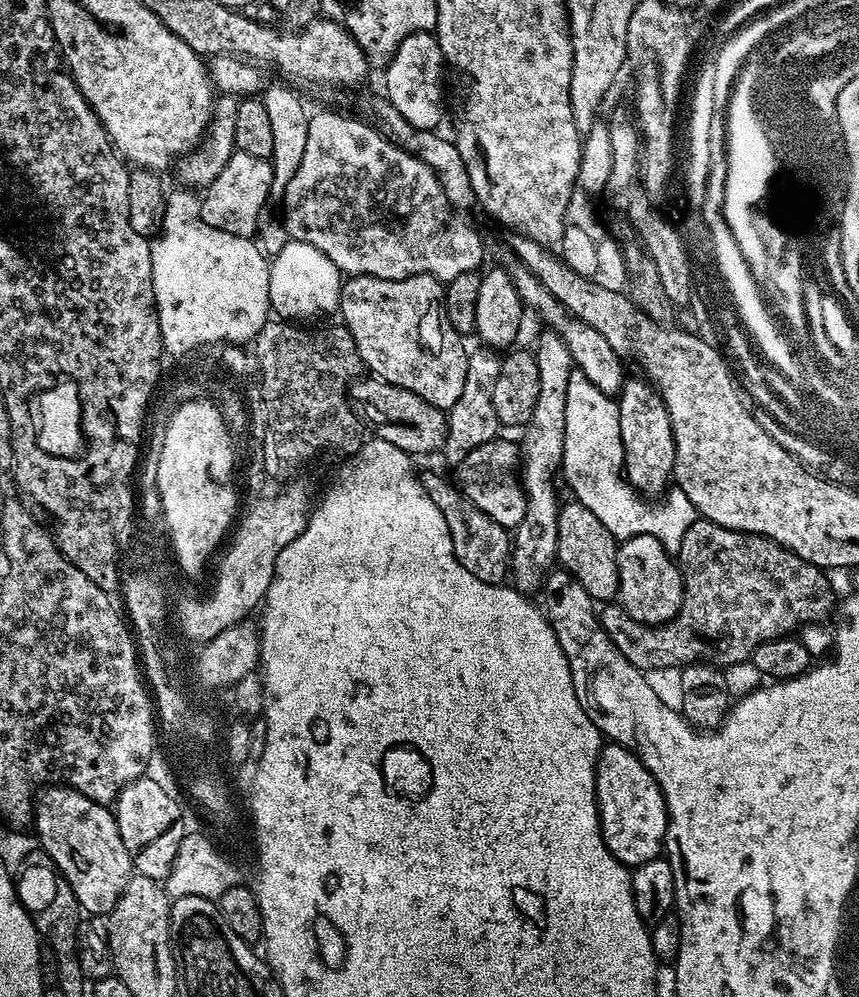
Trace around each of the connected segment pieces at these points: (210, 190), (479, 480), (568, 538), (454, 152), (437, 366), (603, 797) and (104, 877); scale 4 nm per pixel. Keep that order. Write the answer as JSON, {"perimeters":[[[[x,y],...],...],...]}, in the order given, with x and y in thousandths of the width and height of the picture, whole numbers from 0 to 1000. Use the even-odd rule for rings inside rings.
{"perimeters":[[[[274,151],[258,173],[246,186],[236,190],[233,214],[249,231],[263,231],[263,235],[297,238],[303,212],[317,193],[317,160],[295,158],[292,154]]],[[[579,439],[542,455],[542,459],[533,467],[536,473],[533,488],[541,499],[556,512],[561,512],[562,516],[568,516],[587,531],[600,532],[603,524],[608,524],[608,516],[612,514],[610,486],[605,480],[607,468],[608,458],[604,448],[591,441]]],[[[669,499],[662,501],[662,506],[653,505],[650,516],[650,544],[647,545],[647,562],[667,580],[682,592],[694,604],[712,604],[718,601],[722,593],[719,584],[719,560],[717,551],[719,544],[701,528],[701,524],[682,508],[678,508]]],[[[442,98],[442,100],[434,102],[433,116],[432,119],[440,125],[441,132],[455,144],[462,144],[464,148],[471,148],[473,151],[480,153],[481,156],[485,156],[490,162],[501,169],[510,179],[527,213],[541,215],[540,213],[555,208],[552,187],[547,187],[547,175],[542,175],[542,162],[538,162],[538,154],[533,154],[533,146],[523,137],[520,140],[519,137],[511,136],[512,132],[508,130],[483,128],[459,108],[451,98]]],[[[497,273],[467,281],[411,277],[399,282],[393,316],[412,339],[420,366],[432,376],[441,377],[459,387],[468,387],[468,391],[477,391],[477,395],[487,395],[487,399],[496,399],[501,407],[520,411],[533,403],[538,387],[542,387],[547,353],[540,350],[541,342],[536,334],[524,327],[524,319],[519,319],[517,290],[518,286]]],[[[708,744],[694,762],[694,807],[703,847],[719,865],[739,869],[765,862],[773,855],[778,809],[764,781],[752,768],[723,746]]],[[[51,788],[43,793],[40,799],[41,830],[45,850],[65,867],[69,875],[75,878],[77,885],[86,893],[94,912],[102,917],[129,915],[133,905],[137,905],[142,893],[147,893],[147,885],[156,877],[154,859],[147,853],[147,845],[142,845],[142,837],[137,837],[132,811],[100,800],[85,790]]]]}

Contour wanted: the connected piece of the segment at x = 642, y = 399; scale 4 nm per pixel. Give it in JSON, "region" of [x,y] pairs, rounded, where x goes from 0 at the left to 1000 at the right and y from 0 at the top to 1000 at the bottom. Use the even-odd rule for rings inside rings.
{"region":[[[728,380],[719,398],[724,447],[726,448],[726,476],[742,493],[768,495],[774,492],[775,486],[785,477],[787,467],[785,435],[780,427],[780,415],[771,403],[771,399],[753,380],[744,380]]]}

